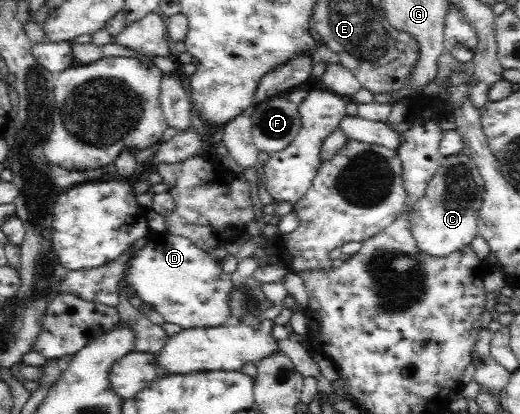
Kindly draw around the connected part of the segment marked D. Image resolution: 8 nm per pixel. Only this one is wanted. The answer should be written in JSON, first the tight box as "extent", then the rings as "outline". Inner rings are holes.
{"extent":[122,232,233,329],"outline":[[[151,232],[144,247],[135,250],[134,255],[128,258],[122,280],[126,284],[126,291],[132,292],[141,302],[161,313],[166,322],[175,323],[181,329],[217,328],[233,323],[229,305],[232,278],[216,264],[209,253],[203,252],[186,238]]]}

